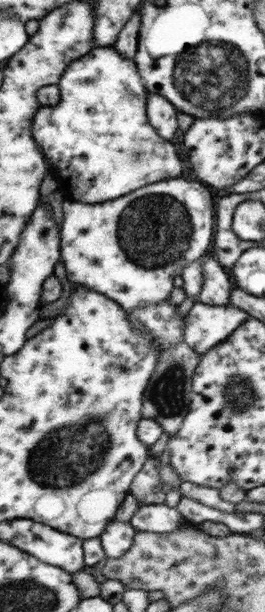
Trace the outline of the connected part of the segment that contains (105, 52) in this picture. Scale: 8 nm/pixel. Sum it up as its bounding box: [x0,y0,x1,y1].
[33,46,183,202]

